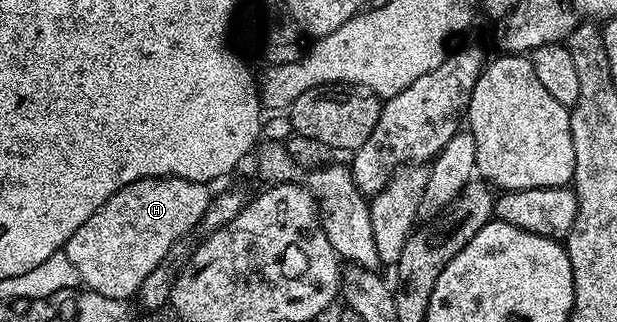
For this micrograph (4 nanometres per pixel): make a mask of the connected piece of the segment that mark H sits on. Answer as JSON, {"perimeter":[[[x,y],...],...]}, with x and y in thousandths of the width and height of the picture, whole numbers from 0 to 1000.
{"perimeter":[[[288,547],[232,553],[199,578],[105,755],[104,786],[122,826],[126,873],[182,932],[220,922],[238,851],[267,817],[271,776],[324,699],[342,618],[340,575]]]}

